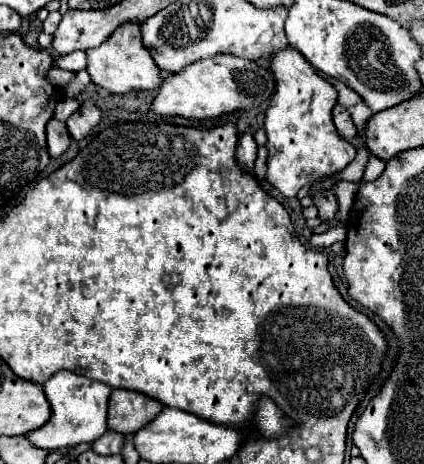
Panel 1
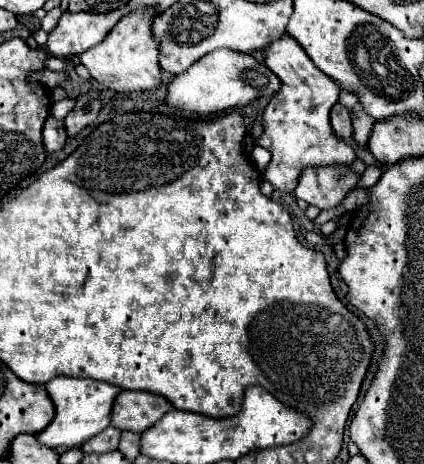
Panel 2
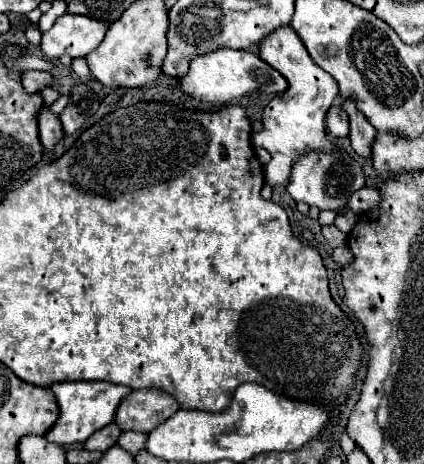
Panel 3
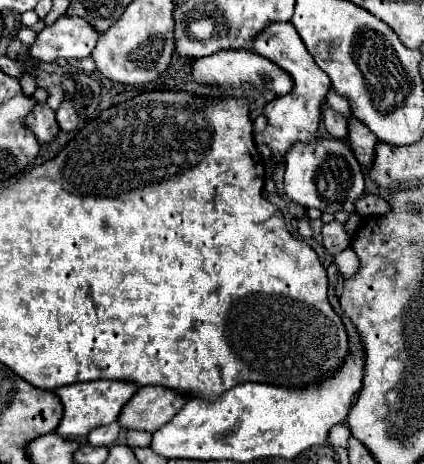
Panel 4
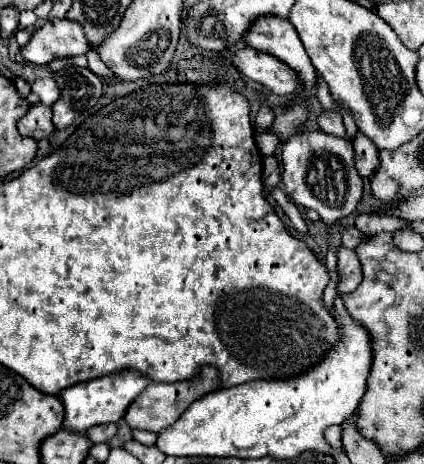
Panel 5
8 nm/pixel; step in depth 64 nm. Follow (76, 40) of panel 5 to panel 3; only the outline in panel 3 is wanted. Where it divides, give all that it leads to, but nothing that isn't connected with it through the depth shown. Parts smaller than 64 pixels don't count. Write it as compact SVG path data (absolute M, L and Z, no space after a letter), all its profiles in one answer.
M62 14L56 24L42 34L40 50L46 58L72 56L82 58L92 52L102 40L110 24L104 20L92 20L80 14Z

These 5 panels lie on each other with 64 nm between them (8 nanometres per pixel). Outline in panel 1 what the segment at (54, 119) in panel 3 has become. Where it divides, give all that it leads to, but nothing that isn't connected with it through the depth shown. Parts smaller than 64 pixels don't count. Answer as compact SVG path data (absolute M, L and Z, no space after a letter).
M52 118L48 122L48 126L46 126L46 134L48 134L48 152L50 152L50 156L52 158L62 156L68 150L70 140L72 140L66 124L62 124L56 118Z

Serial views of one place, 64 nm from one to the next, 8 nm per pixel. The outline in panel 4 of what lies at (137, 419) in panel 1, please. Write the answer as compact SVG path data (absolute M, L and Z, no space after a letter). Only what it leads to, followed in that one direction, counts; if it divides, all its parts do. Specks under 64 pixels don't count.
M144 386L124 404L118 424L128 430L156 432L176 416L188 400L162 386Z

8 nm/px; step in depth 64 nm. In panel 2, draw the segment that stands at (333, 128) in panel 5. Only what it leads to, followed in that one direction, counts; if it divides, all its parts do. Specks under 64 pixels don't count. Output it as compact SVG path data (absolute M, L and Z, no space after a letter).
M334 104L332 112L330 112L330 120L332 120L332 128L336 132L338 138L348 140L352 136L352 120L350 120L350 112L342 106L342 104Z

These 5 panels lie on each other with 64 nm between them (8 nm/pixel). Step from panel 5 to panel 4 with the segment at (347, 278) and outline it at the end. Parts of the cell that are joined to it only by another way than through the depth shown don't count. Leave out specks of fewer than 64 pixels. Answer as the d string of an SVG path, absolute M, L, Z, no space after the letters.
M346 248L344 256L334 256L334 264L340 270L340 274L344 278L348 278L358 270L358 256L356 256L356 252L352 248Z

